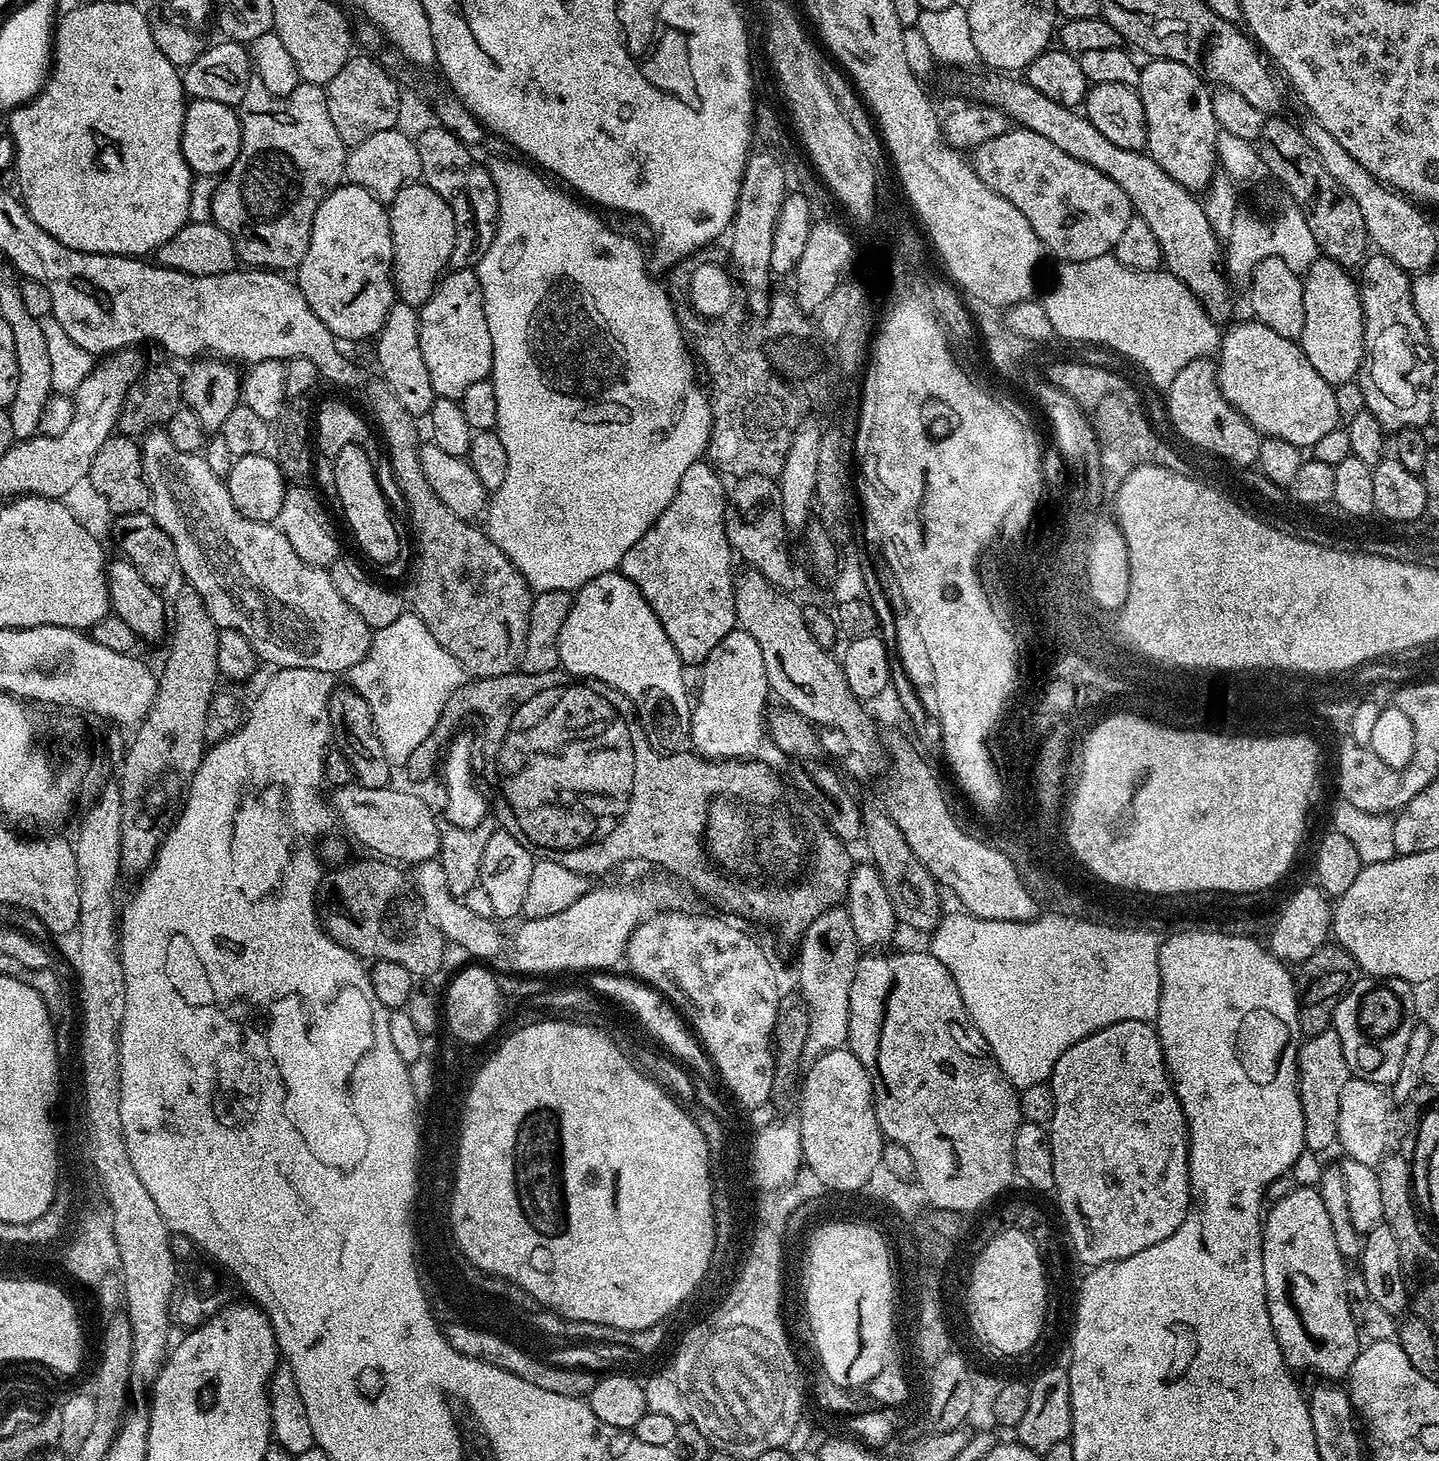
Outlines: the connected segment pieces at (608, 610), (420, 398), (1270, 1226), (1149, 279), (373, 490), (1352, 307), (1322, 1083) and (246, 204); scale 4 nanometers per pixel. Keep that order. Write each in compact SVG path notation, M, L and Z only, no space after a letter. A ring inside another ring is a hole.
M617 570L602 574L586 582L573 595L570 612L566 614L560 631L558 664L573 678L587 678L592 682L608 684L621 692L636 709L644 734L657 752L678 752L689 743L692 709L690 692L684 689L685 669L681 665L680 655L666 638L664 628L661 627L646 598L642 598L636 584L626 579L623 572Z
M396 302L386 314L384 327L374 340L379 375L388 383L390 390L394 390L394 398L398 398L398 402L402 402L402 406L406 406L406 410L414 418L427 417L432 403L438 398L434 386L430 386L430 370L426 370L426 362L422 362L419 326L417 309Z
M1315 1187L1296 1188L1293 1192L1286 1193L1271 1208L1272 1205L1262 1220L1264 1226L1262 1270L1266 1278L1266 1294L1271 1301L1272 1325L1276 1327L1276 1337L1280 1348L1284 1351L1284 1359L1293 1370L1305 1368L1308 1372L1317 1372L1325 1381L1343 1381L1350 1366L1354 1366L1354 1358L1358 1358L1360 1353L1362 1332L1356 1319L1351 1316L1346 1292L1346 1261L1338 1252L1334 1229L1330 1224L1325 1203L1322 1202ZM1292 1311L1296 1311L1296 1316L1300 1319L1296 1324L1296 1332L1288 1328L1288 1312Z
M1112 254L1099 256L1098 258L1086 258L1086 262L1074 262L1073 264L1064 262L1059 267L1060 273L1056 276L1056 285L1045 294L1044 298L1042 297L1042 305L1045 308L1047 317L1050 318L1050 325L1053 326L1055 335L1059 338L1061 336L1064 340L1085 340L1088 344L1105 344L1106 347L1113 348L1114 351L1121 352L1124 356L1129 356L1134 363L1140 364L1141 370L1160 387L1160 390L1167 389L1168 385L1173 382L1175 375L1187 363L1194 362L1195 359L1211 357L1219 349L1222 332L1221 329L1216 329L1219 328L1217 321L1208 315L1207 308L1201 304L1196 295L1171 272L1167 270L1139 272L1133 268L1122 266L1122 262L1118 262L1115 255Z
M357 444L342 446L334 457L336 465L332 468L332 480L336 483L336 496L340 499L340 508L344 511L344 520L356 539L356 544L376 564L388 564L400 552L400 536L396 533L396 524L392 521L390 505L384 499L382 490L376 481L374 460L369 453L361 450Z
M1317 258L1302 276L1306 322L1298 343L1310 358L1310 366L1333 386L1355 381L1364 362L1364 311L1357 281L1348 276L1349 269L1327 258Z
M1327 1028L1322 1034L1307 1037L1300 1045L1300 1101L1304 1115L1304 1146L1310 1153L1324 1152L1331 1144L1337 1143L1338 1106L1342 1103L1342 1086L1350 1079L1346 1054L1342 1054L1342 1038L1335 1028Z
M302 82L286 97L265 99L264 112L248 112L240 116L238 158L219 181L221 184L212 196L210 216L231 237L235 255L240 255L245 265L261 270L299 269L310 242L316 207L332 189L340 187L345 177L346 145L342 138L338 138L334 122L330 122L324 93L321 85Z

